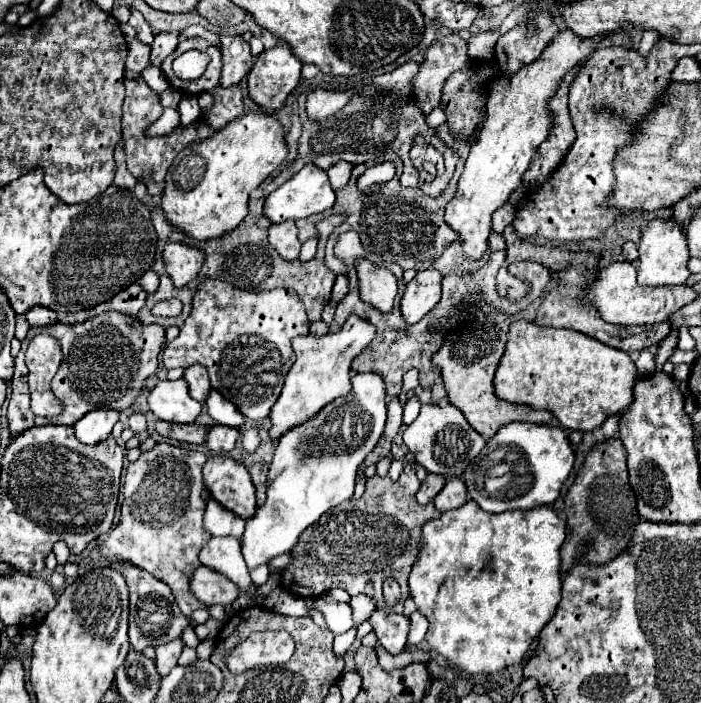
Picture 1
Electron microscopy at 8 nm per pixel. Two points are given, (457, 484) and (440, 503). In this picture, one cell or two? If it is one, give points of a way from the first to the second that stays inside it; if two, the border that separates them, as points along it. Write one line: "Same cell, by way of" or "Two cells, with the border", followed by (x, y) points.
Same cell, by way of (443, 498)

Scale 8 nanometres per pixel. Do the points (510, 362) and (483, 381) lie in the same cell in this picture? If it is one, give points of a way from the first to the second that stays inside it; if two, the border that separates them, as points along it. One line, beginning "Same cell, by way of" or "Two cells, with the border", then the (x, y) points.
Two cells, with the border (505, 340), (505, 352), (501, 357), (496, 372), (494, 372), (495, 393), (503, 401), (530, 405), (533, 409), (539, 409)

